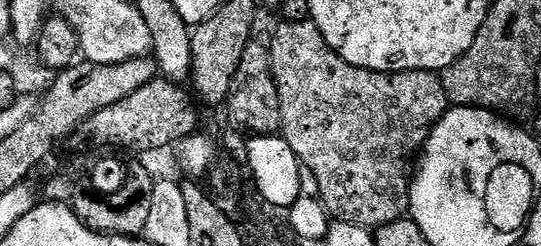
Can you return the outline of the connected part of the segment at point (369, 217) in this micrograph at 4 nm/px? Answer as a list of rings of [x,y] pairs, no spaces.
[[[311,19],[302,22],[280,22],[276,28],[276,33],[270,39],[268,56],[272,60],[272,77],[278,86],[278,102],[280,103],[280,132],[284,141],[294,150],[294,154],[300,159],[301,165],[308,168],[317,178],[319,195],[318,199],[324,205],[325,211],[333,221],[342,223],[354,223],[358,227],[375,230],[386,226],[395,220],[405,219],[408,207],[408,190],[410,187],[410,168],[408,172],[408,163],[423,149],[428,142],[428,134],[443,118],[444,113],[448,111],[450,105],[446,98],[444,81],[437,73],[427,72],[426,70],[410,70],[409,72],[375,72],[354,66],[346,62],[333,50],[329,44],[322,38],[318,26],[313,24]]]

